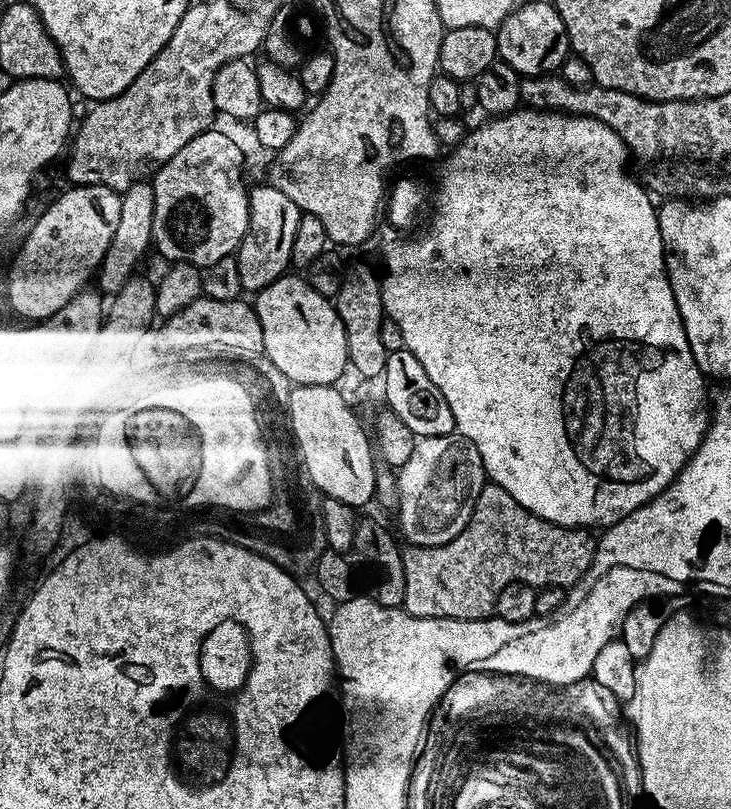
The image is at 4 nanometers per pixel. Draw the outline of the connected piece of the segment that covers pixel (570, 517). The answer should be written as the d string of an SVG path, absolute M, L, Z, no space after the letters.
M527 106L511 111L507 115L497 115L488 121L490 121L489 124L484 124L481 128L474 129L473 132L471 129L467 133L464 143L451 149L449 156L452 157L449 158L448 165L444 168L444 177L440 180L440 193L436 196L436 213L432 216L432 225L429 226L428 233L421 240L408 240L405 244L398 245L389 254L388 269L382 272L380 285L379 301L382 305L382 312L387 319L398 322L398 329L401 330L404 339L404 348L412 352L414 358L418 358L418 362L422 362L422 370L426 370L430 382L434 382L434 386L438 386L438 390L442 390L443 397L450 406L451 414L454 415L456 432L476 445L479 457L482 458L485 475L491 483L504 488L518 504L551 524L565 528L593 528L592 526L609 528L642 505L648 504L673 483L685 464L700 448L710 423L708 389L706 390L704 384L706 377L697 366L693 351L690 350L677 300L674 298L673 288L670 286L664 267L664 243L656 217L658 208L655 203L652 205L647 190L628 173L630 153L622 142L622 138L618 138L618 134L614 134L614 130L610 130L610 126L589 116L569 116L562 112L549 112Z

